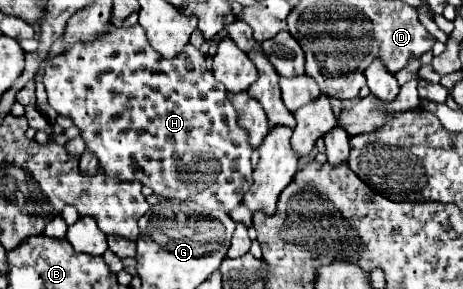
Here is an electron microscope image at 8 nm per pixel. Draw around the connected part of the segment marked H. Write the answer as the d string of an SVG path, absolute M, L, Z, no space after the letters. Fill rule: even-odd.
M110 25L110 33L102 35L94 43L76 43L68 53L50 57L44 65L44 85L46 85L46 93L48 93L48 103L58 111L58 115L66 115L66 117L74 119L76 127L82 129L82 139L96 153L100 165L104 167L106 175L110 175L110 177L116 177L120 181L138 179L142 185L148 185L154 191L154 195L158 195L158 197L180 199L180 201L190 199L190 201L202 205L204 209L212 209L212 211L222 209L226 213L234 211L242 203L242 197L246 195L246 191L252 185L252 167L250 167L252 147L248 145L248 135L236 123L236 113L234 113L232 103L228 101L226 89L222 89L222 85L218 85L214 75L208 71L206 57L194 45L186 45L186 49L180 55L176 55L174 59L164 59L164 57L158 57L158 53L154 53L154 49L150 47L146 33L140 25L134 25L130 29Z

